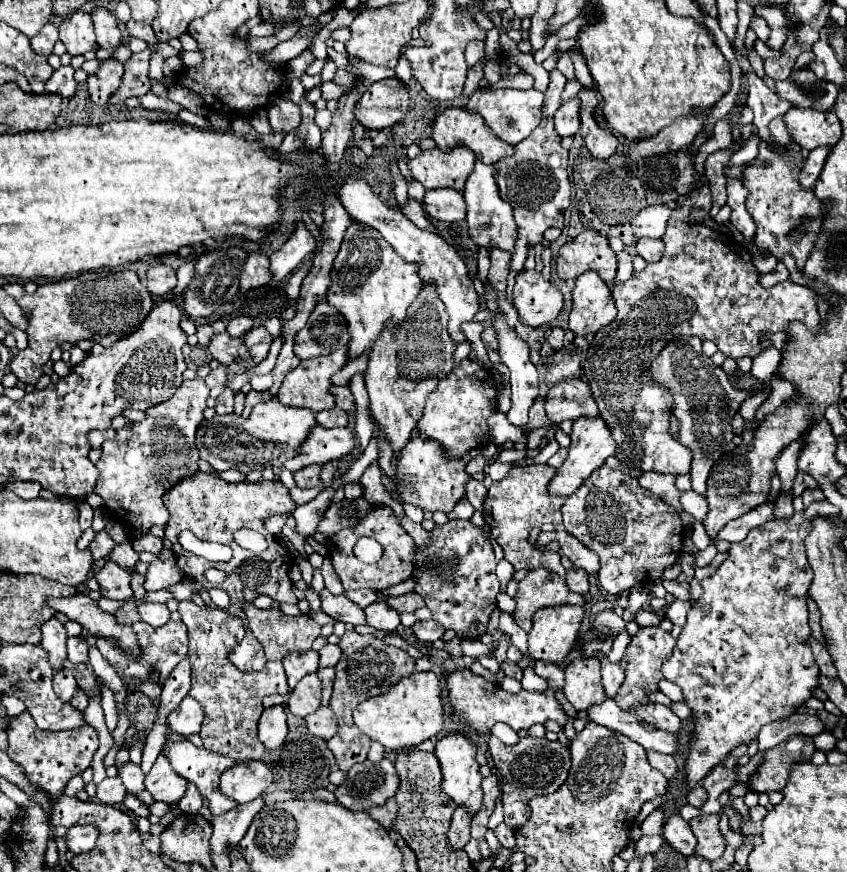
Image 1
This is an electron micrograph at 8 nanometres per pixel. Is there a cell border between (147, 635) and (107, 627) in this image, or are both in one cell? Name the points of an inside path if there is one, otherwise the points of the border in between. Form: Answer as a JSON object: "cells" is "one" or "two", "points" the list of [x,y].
{"cells":"two","points":[[98,637],[116,638],[119,646],[124,651],[130,651],[134,655],[139,655],[138,642],[136,641],[136,634],[133,632],[132,626]]}

